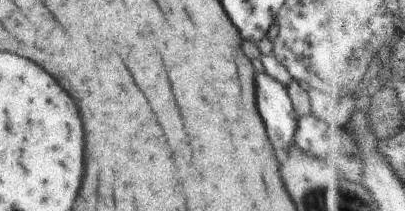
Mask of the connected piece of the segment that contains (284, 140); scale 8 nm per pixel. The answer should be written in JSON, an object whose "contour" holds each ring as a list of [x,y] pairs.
{"contour":[[[260,73],[256,75],[256,93],[258,93],[258,111],[266,125],[270,143],[274,145],[274,149],[280,149],[280,147],[286,149],[292,141],[295,143],[298,124],[298,116],[293,109],[286,87],[272,79],[267,73]]]}

